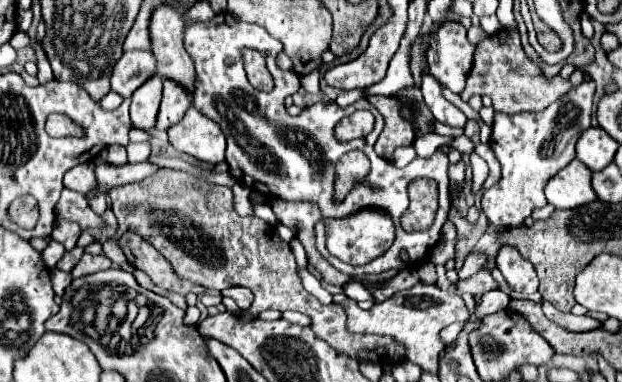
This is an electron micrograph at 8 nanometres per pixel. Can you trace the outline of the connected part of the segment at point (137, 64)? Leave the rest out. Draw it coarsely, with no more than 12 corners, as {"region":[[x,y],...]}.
{"region":[[129,51],[113,67],[111,91],[131,97],[155,73],[151,51]]}

